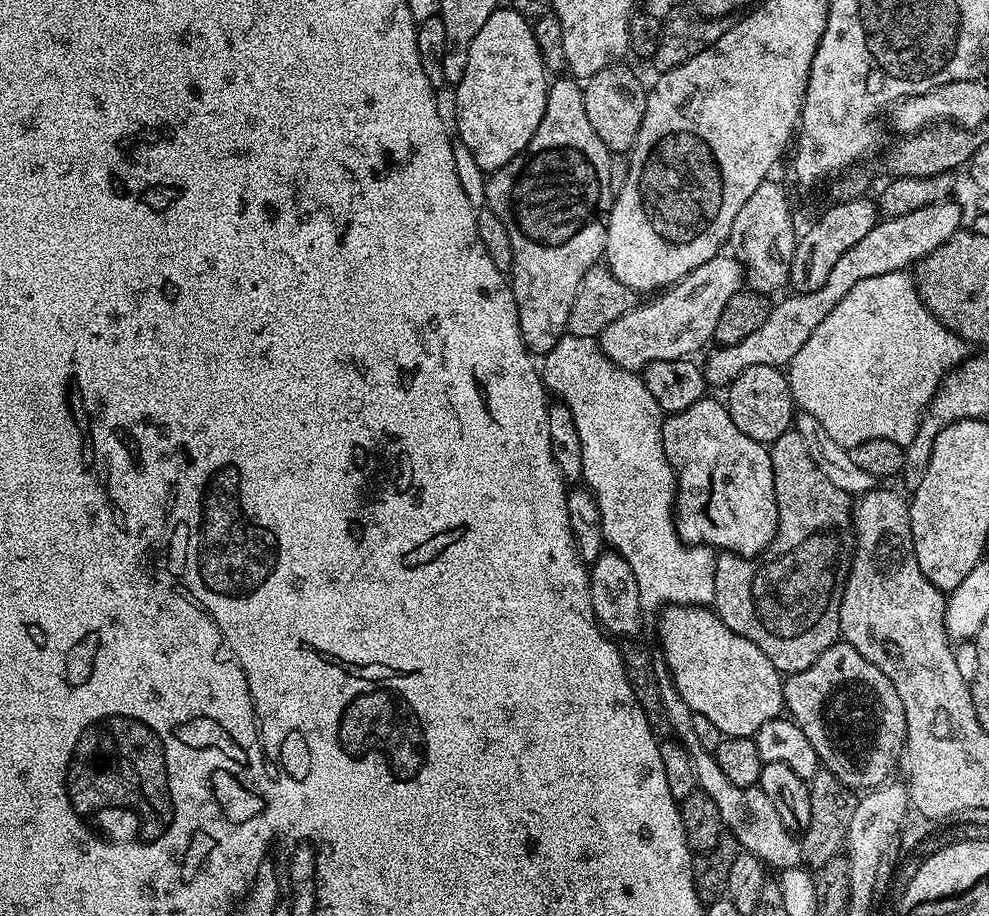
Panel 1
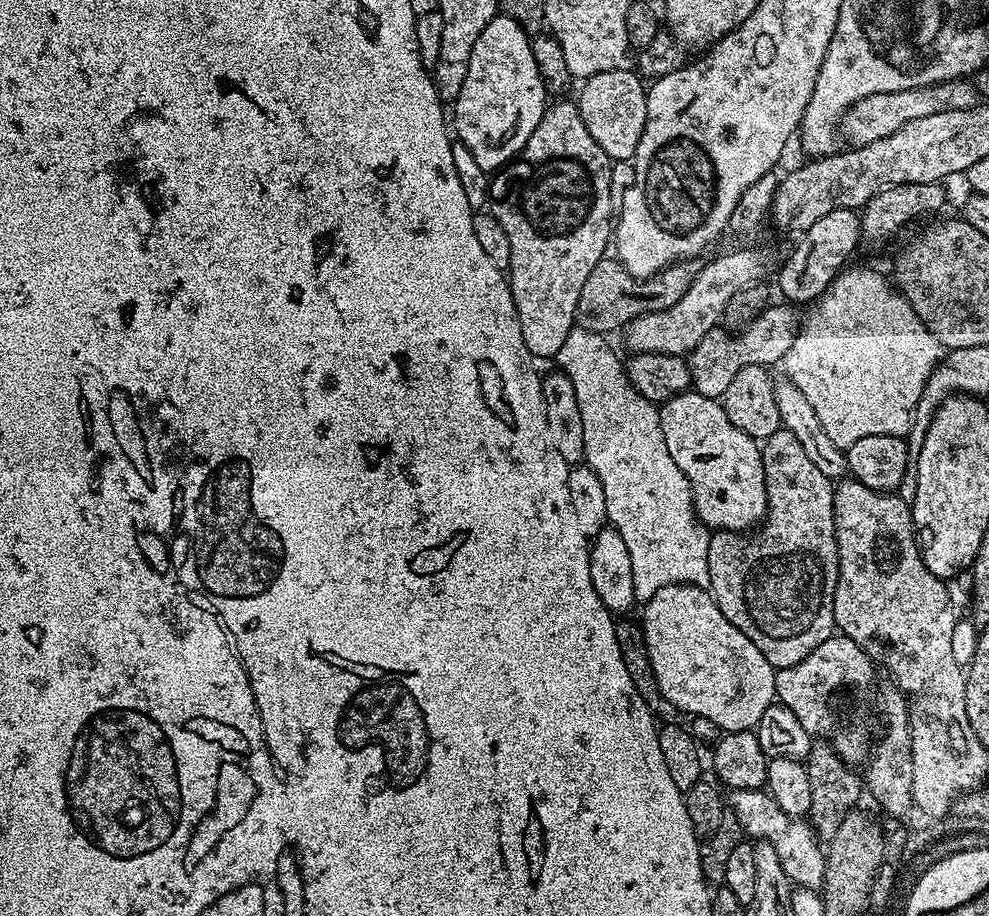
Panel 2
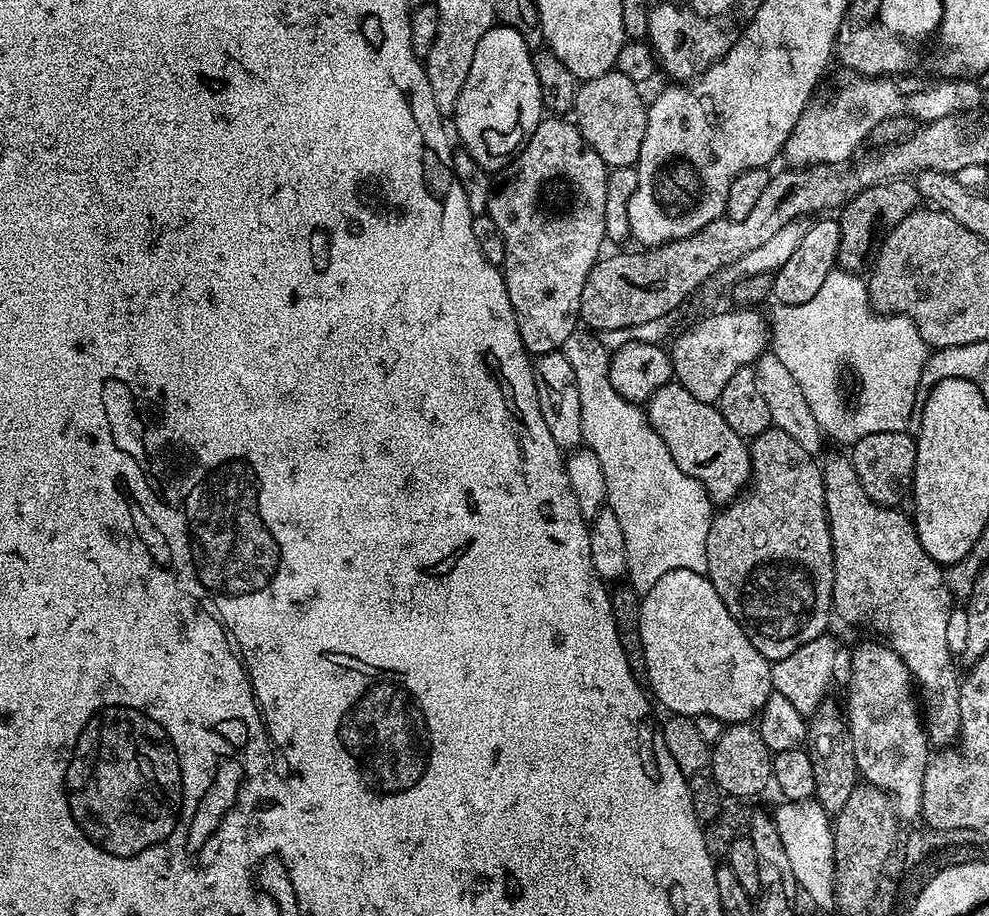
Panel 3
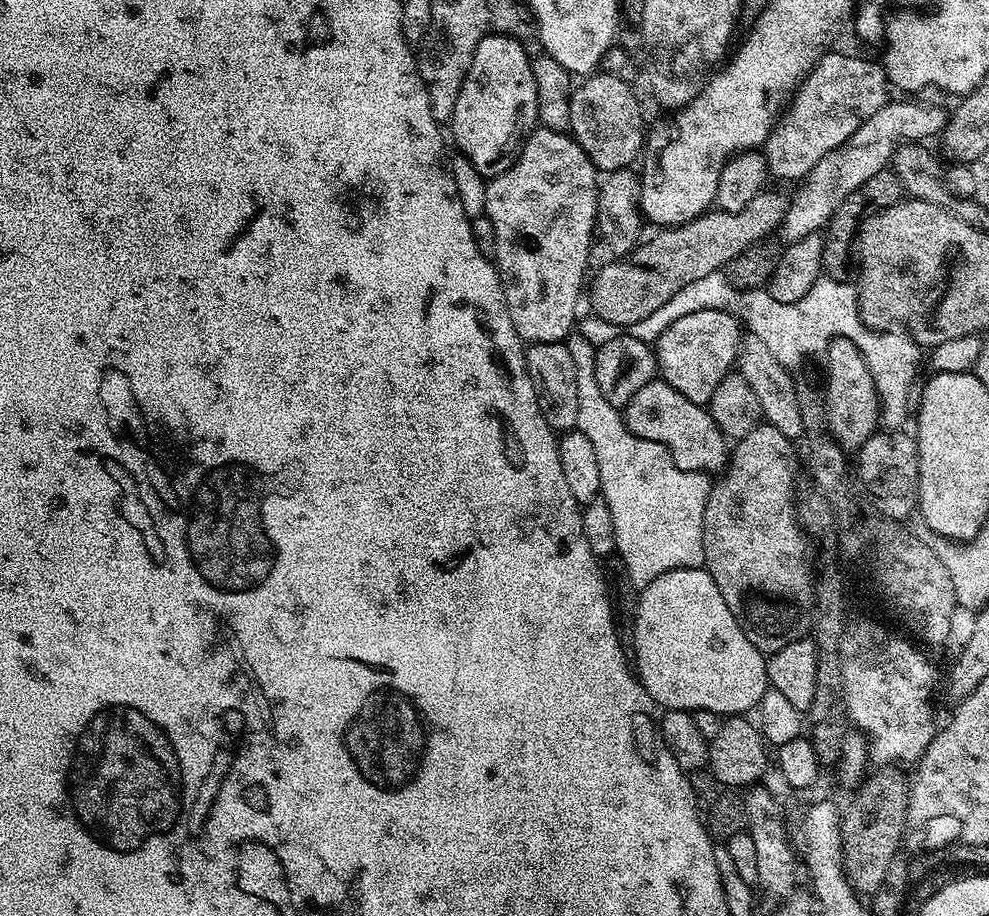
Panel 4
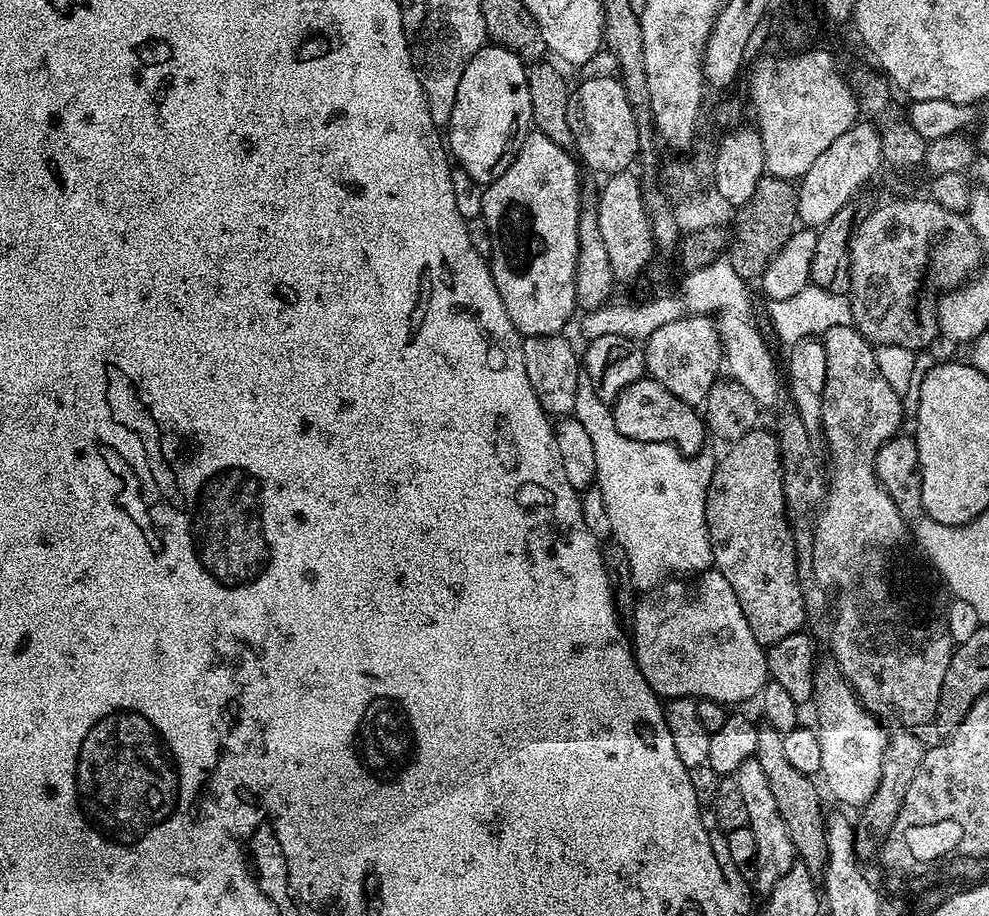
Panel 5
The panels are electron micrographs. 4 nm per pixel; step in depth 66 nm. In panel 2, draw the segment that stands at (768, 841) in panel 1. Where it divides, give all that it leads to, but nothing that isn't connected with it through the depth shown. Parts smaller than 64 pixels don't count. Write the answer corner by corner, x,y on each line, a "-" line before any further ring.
755,788
754,790
738,790
732,792
726,800
731,815
738,818
744,828
745,837
753,841
768,840
778,853
782,861
782,868
792,880
793,885
802,888
824,887
824,857
825,849
822,847
821,837
816,835
811,823
807,819
788,816
778,802
769,796
767,791

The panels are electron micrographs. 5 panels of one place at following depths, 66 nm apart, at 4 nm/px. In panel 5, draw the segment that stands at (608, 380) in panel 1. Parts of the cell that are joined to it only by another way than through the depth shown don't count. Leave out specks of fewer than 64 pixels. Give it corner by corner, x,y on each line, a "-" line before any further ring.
583,374
578,378
574,415
592,439
595,487
602,490
610,513
611,539
626,550
636,592
646,593
673,574
699,574
711,569
706,494
716,460
705,454
684,456
675,444
638,442
618,434
611,407
598,398
590,378

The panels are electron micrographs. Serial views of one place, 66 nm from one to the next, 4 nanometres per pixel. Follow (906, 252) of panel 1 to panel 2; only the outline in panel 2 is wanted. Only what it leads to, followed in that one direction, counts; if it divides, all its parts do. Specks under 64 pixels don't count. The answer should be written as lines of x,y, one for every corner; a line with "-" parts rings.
769,305
755,320
741,327
738,333
717,326
705,334
687,357
688,369
692,375
691,387
695,392
713,398
723,397
731,379
743,366
762,365
768,368
783,361
796,337
798,319
793,305
781,305

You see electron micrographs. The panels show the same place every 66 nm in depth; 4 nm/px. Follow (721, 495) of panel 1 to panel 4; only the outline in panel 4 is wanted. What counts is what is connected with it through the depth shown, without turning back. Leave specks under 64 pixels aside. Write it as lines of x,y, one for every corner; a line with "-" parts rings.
659,378
646,382
622,409
624,424
635,436
658,442
672,453
672,461
687,472
723,473
730,459
730,444
718,430
714,418
703,404
690,402

